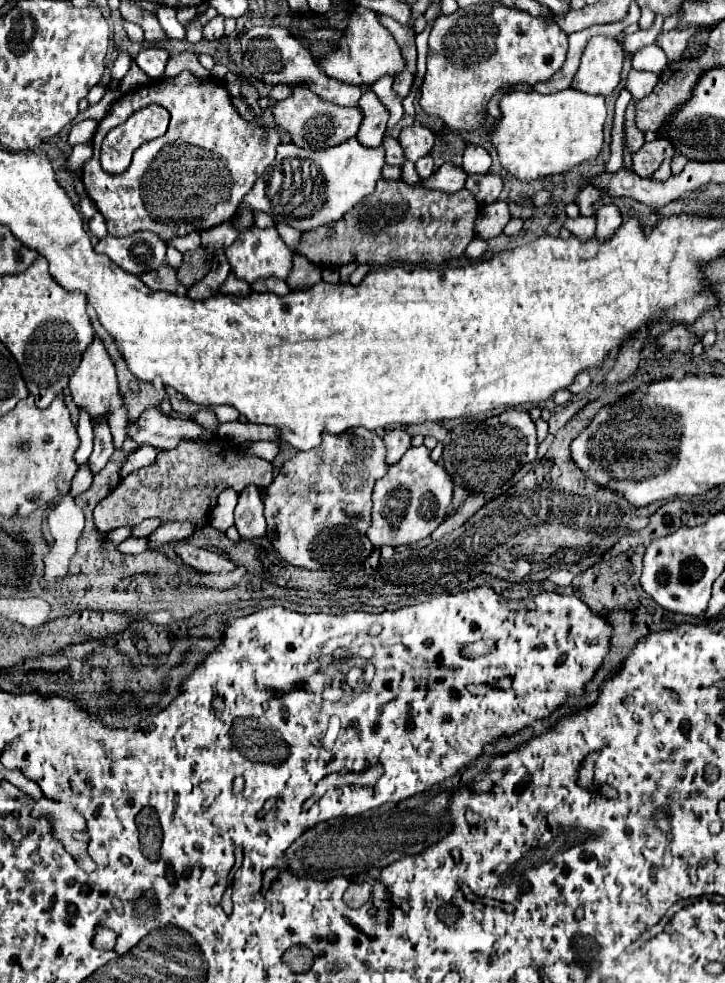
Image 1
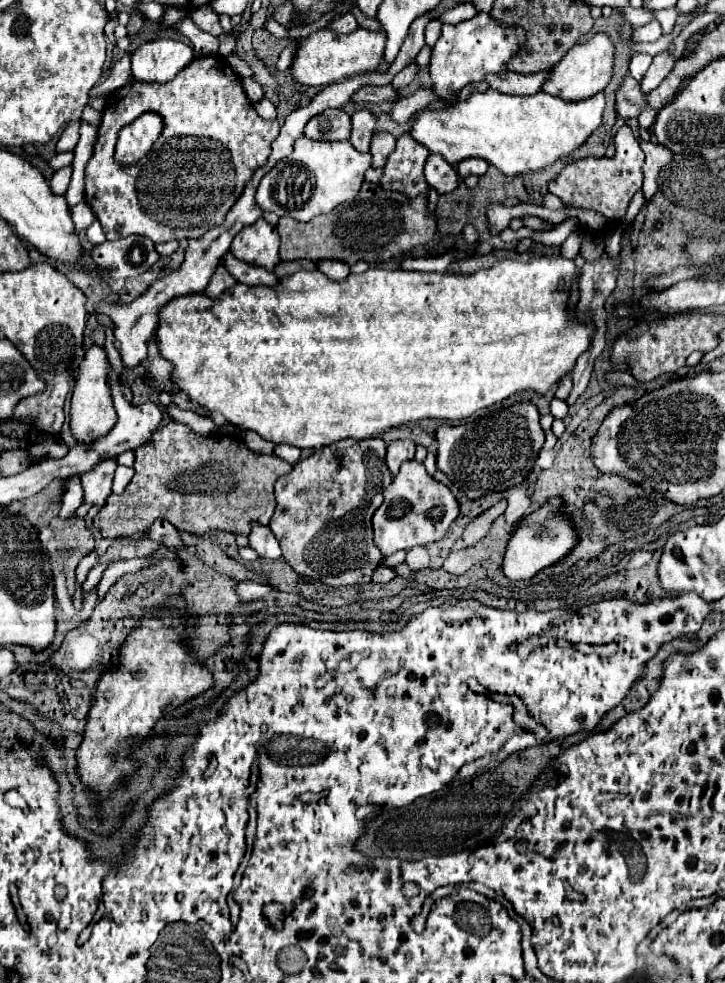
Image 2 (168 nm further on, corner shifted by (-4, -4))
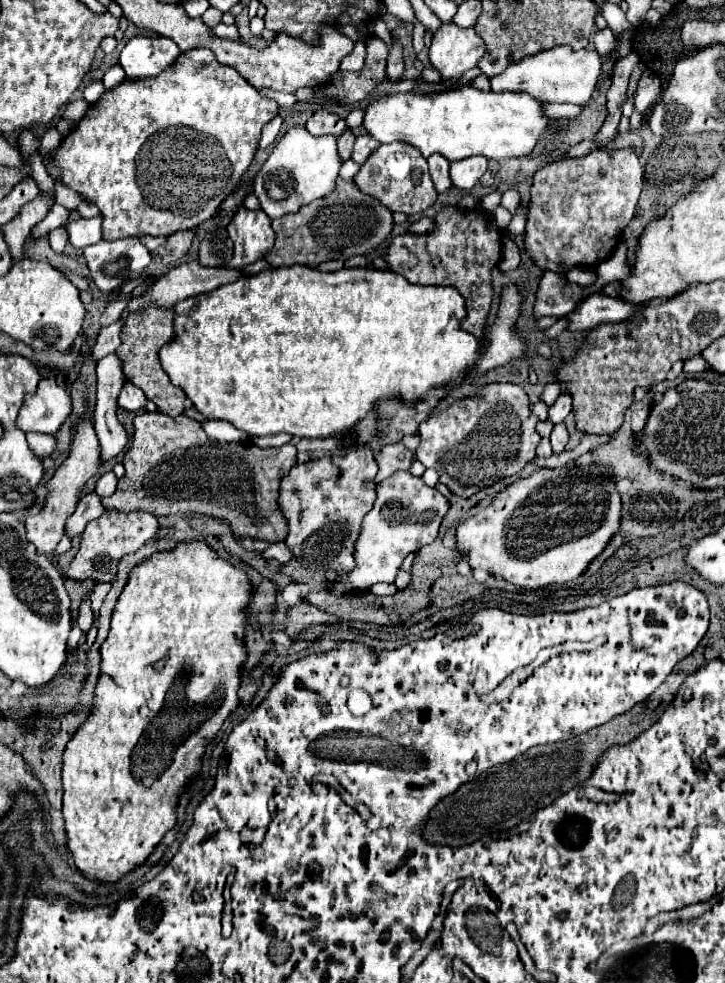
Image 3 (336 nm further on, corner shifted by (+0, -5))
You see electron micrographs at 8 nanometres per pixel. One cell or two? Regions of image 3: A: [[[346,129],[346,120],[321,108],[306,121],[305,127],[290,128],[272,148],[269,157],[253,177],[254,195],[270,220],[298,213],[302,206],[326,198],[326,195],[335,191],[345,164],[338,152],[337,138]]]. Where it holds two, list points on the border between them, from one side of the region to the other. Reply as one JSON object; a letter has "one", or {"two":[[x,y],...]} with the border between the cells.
{"A":{"two":[[305,127],[314,135],[329,134],[336,138]]}}

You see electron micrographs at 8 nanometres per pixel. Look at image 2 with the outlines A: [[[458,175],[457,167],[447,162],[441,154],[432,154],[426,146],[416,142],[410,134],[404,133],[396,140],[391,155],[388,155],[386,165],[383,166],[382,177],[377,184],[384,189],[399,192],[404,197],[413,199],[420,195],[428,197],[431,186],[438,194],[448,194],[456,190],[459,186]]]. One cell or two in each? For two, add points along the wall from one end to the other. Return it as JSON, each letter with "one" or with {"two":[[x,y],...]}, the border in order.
{"A":{"two":[[431,153],[427,156],[423,168],[424,177],[430,186]]}}

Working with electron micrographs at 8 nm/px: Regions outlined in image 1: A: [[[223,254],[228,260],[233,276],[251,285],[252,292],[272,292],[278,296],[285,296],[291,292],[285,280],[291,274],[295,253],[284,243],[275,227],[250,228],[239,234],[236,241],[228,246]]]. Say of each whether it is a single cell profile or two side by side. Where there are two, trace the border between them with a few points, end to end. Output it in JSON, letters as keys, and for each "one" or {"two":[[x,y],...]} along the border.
{"A":{"two":[[284,280],[276,277],[267,277],[259,278],[250,284]]}}

